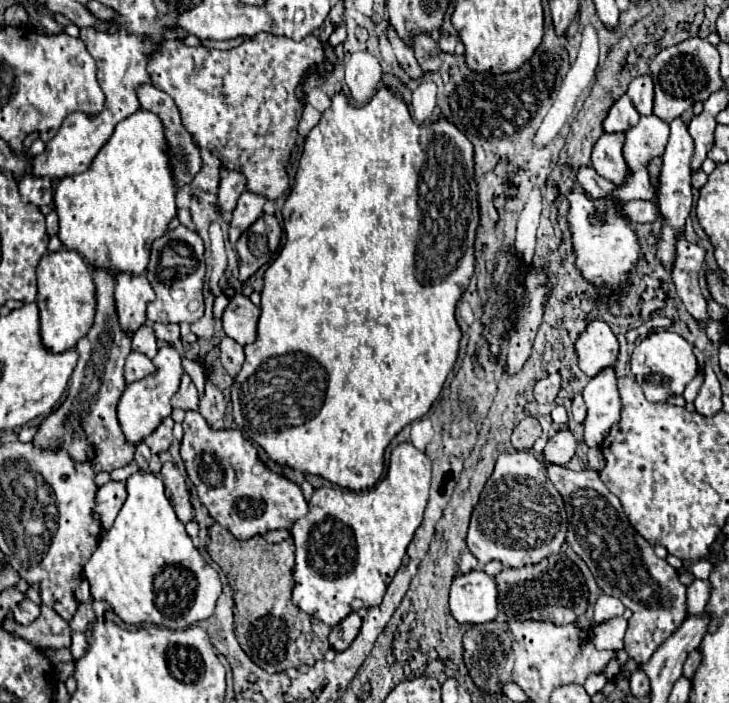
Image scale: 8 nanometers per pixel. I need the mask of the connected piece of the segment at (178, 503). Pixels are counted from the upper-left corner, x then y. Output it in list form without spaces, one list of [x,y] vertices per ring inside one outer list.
[[[166,462],[162,466],[162,478],[164,478],[164,488],[166,488],[166,496],[178,516],[180,522],[188,522],[194,518],[192,514],[192,504],[190,504],[190,492],[186,486],[184,476],[178,472],[178,468],[172,462]]]

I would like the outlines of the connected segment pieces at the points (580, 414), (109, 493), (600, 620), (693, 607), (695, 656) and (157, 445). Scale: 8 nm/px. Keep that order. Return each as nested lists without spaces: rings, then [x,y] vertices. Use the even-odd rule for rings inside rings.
[[[576,396],[572,400],[572,418],[574,418],[574,422],[582,422],[586,418],[586,406],[584,406],[582,396]]]
[[[108,482],[98,490],[98,494],[96,494],[96,520],[102,528],[102,532],[106,532],[112,526],[124,500],[126,500],[124,482]]]
[[[602,594],[598,598],[598,602],[594,604],[594,626],[600,626],[600,624],[604,624],[616,616],[622,616],[622,614],[624,614],[624,604],[618,598]]]
[[[694,580],[688,586],[688,616],[696,616],[704,610],[706,602],[710,598],[710,584],[706,580]]]
[[[692,650],[692,654],[688,654],[688,658],[686,658],[686,662],[684,662],[682,676],[688,678],[688,680],[692,680],[692,678],[694,678],[694,672],[696,672],[696,668],[698,668],[698,664],[700,664],[700,652],[698,652],[698,650]]]
[[[164,418],[162,424],[144,440],[144,442],[152,448],[154,454],[158,454],[160,450],[166,450],[166,448],[172,444],[172,440],[174,440],[174,436],[172,436],[172,426],[174,426],[172,418]]]

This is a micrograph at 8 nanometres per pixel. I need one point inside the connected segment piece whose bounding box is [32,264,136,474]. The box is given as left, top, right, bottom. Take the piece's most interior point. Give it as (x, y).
(85, 425)

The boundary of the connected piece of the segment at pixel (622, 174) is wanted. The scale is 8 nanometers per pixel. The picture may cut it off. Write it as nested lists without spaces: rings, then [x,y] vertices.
[[[602,134],[592,150],[592,168],[616,186],[628,178],[628,164],[624,162],[624,134]]]

